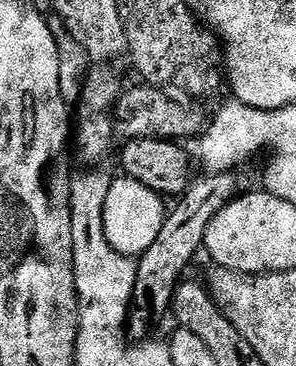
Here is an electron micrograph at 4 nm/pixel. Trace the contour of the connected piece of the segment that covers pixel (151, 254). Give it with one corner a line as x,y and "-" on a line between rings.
232,171
204,173
201,176
201,179
193,178
185,186
183,195
175,200
176,208
173,211
171,208
165,214
162,229
158,229
158,237
154,237
154,245
150,245
150,249
146,249
146,253
139,256
126,328
129,336
147,336
151,332
148,330
151,329
152,322
159,315
167,316
171,312
176,288
185,278
184,270
191,265
196,250
204,247
206,229
210,221
214,221
214,217
218,217
218,213
222,213
222,209
226,209
226,205
230,205
241,190
240,183

